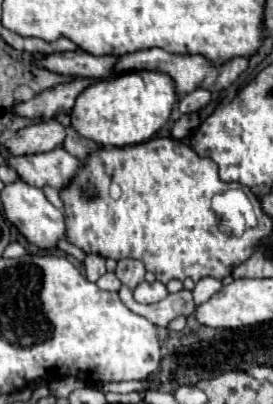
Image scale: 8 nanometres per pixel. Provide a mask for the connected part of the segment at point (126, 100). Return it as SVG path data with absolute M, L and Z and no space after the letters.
M124 72L88 86L70 114L72 128L96 144L128 146L150 140L170 118L176 106L176 82L164 72Z

